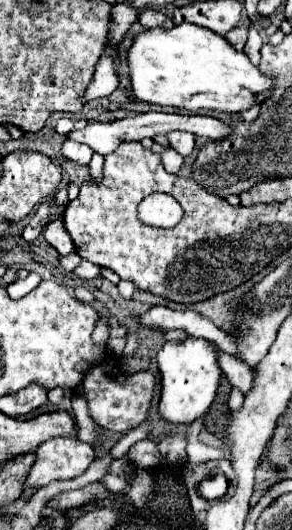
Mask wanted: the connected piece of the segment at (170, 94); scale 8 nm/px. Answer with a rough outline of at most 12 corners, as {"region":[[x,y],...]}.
{"region":[[144,29],[126,63],[136,99],[240,113],[272,95],[224,37]]}

